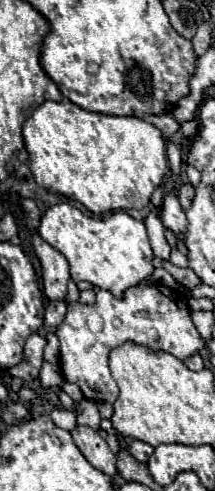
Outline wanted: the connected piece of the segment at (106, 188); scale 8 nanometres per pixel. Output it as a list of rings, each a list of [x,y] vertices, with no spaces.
[[[44,101],[24,123],[24,141],[30,153],[30,169],[38,187],[64,195],[82,203],[96,215],[106,215],[118,209],[144,209],[150,203],[154,189],[162,183],[168,161],[166,141],[162,133],[140,117],[118,117],[86,111],[72,101]]]

